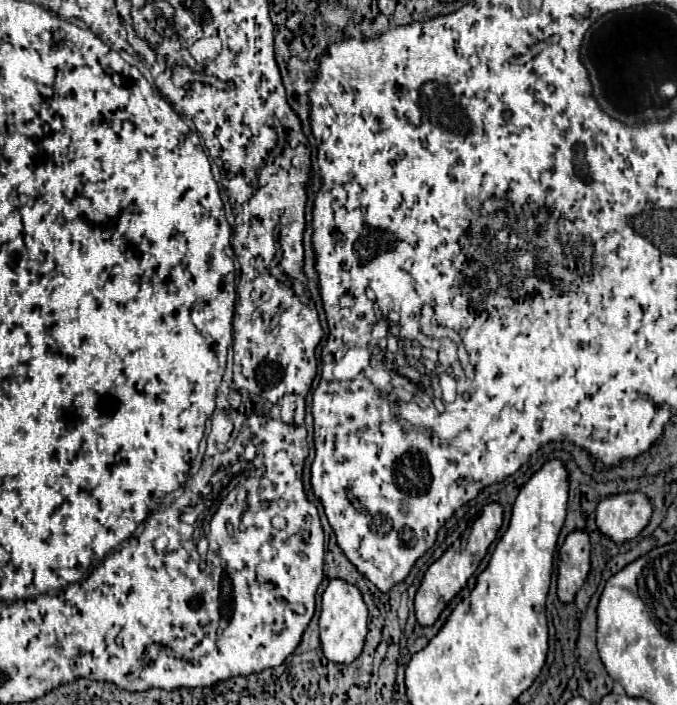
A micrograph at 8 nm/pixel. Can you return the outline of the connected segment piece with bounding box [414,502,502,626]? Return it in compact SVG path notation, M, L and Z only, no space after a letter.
M488 504L484 506L480 518L442 554L440 560L436 560L428 572L424 574L424 580L416 592L416 620L420 626L432 626L442 610L456 598L456 594L466 586L466 582L470 580L470 576L476 572L476 568L480 566L482 558L486 556L490 544L494 542L498 530L502 526L502 506L500 504Z

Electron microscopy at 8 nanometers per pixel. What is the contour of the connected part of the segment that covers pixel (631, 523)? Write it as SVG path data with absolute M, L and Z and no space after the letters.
M626 492L602 500L596 508L598 530L614 544L634 540L650 522L650 502L640 492Z

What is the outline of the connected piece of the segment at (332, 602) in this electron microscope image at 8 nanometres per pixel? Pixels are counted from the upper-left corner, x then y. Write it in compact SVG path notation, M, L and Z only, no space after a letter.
M330 580L328 588L322 594L322 612L320 612L320 642L324 656L334 664L352 664L362 654L366 632L368 632L368 610L358 588L354 588L344 580Z

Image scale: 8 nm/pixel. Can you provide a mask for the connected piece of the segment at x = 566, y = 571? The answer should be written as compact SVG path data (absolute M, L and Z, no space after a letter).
M572 532L560 548L558 598L564 604L574 602L590 572L590 538L586 532Z

